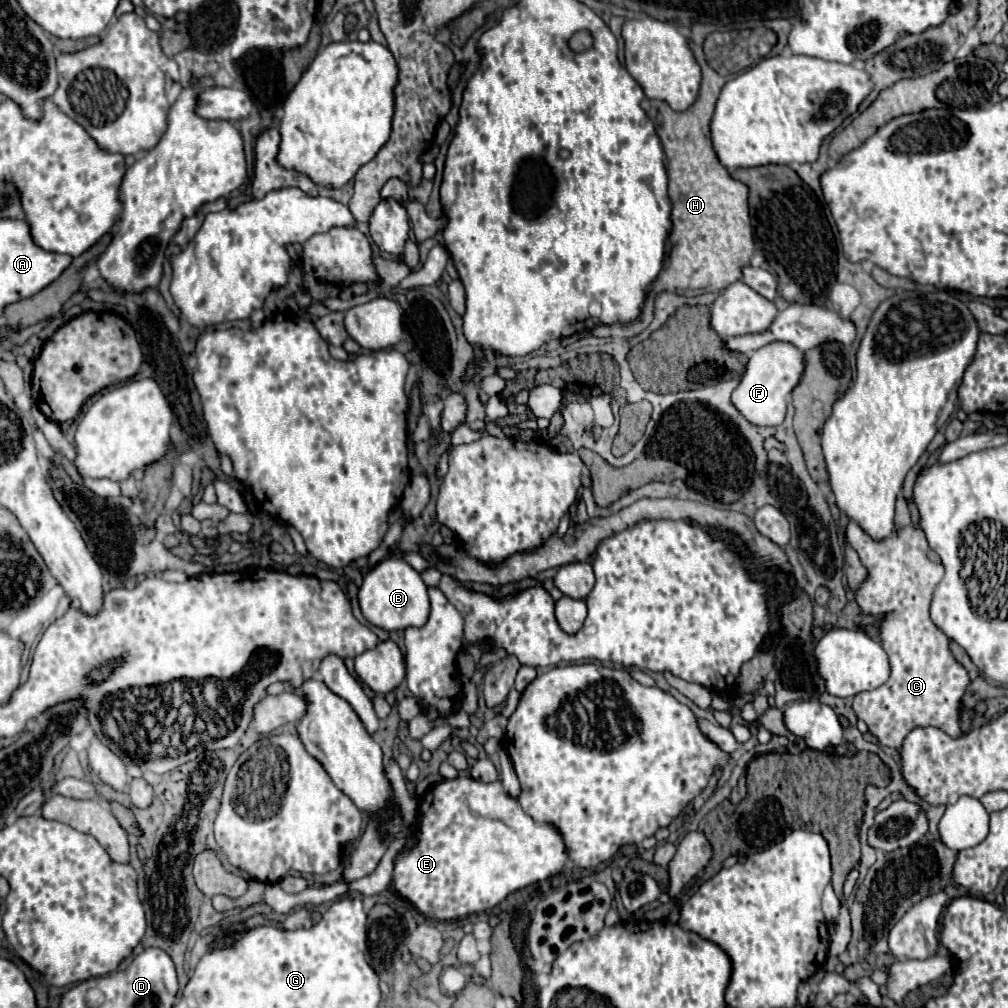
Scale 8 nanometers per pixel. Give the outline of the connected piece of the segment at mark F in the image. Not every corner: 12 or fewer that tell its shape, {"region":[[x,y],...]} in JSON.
{"region":[[782,341],[748,357],[730,401],[752,425],[780,425],[804,371]]}

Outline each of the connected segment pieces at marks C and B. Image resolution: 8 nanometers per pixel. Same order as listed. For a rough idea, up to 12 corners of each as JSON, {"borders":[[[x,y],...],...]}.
{"borders":[[[848,523],[884,615],[890,679],[852,709],[882,745],[952,737],[970,685],[930,603],[944,569],[920,527],[870,539]],[[384,557],[362,579],[358,603],[386,631],[422,627],[430,601],[418,571]]]}

